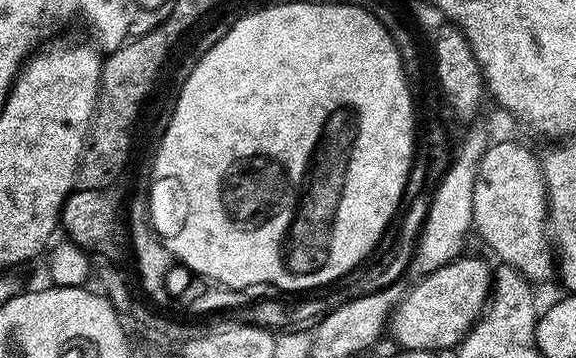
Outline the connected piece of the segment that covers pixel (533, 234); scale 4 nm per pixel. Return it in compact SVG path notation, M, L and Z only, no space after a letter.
M515 141L492 142L482 155L477 177L474 179L472 226L474 232L478 233L504 266L521 272L523 278L531 283L545 280L547 276L554 274L557 267L549 236L547 209L547 183L538 156L534 156L525 146Z

